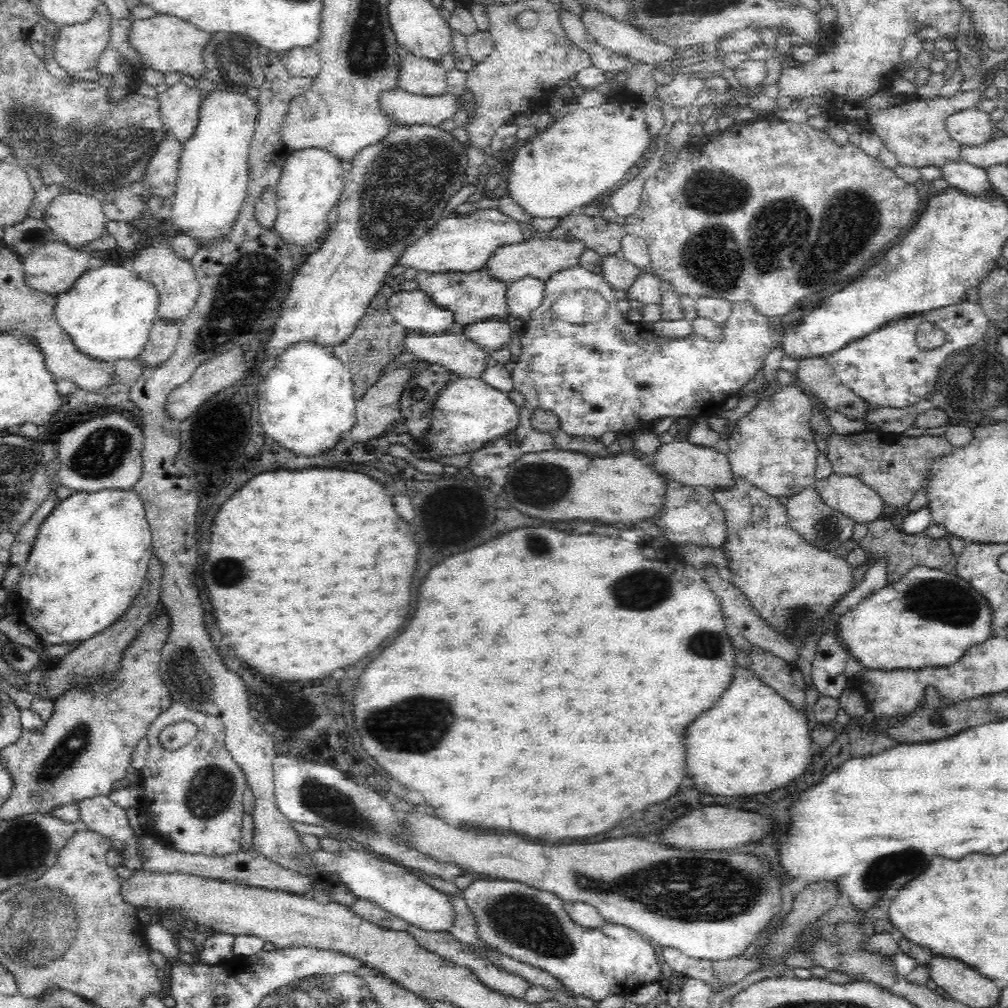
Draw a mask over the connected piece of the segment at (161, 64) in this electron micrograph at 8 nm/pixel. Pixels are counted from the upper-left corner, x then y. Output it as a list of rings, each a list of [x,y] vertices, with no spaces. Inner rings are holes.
[[[157,14],[154,18],[136,19],[132,23],[132,30],[129,34],[129,40],[135,49],[140,53],[141,65],[139,69],[153,68],[160,72],[177,72],[181,76],[188,74],[195,79],[203,76],[204,48],[208,46],[207,42],[213,37],[214,32],[206,32],[198,28],[195,24],[172,14]]]

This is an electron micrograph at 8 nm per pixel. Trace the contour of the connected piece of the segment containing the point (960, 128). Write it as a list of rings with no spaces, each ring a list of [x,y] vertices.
[[[977,106],[953,114],[947,120],[950,136],[962,146],[980,146],[1000,136],[998,122]]]

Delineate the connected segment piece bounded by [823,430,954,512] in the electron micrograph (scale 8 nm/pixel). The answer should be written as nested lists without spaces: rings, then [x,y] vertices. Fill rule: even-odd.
[[[830,430],[823,438],[826,442],[826,456],[832,463],[832,472],[860,479],[878,494],[882,508],[887,512],[906,506],[923,488],[925,465],[928,464],[928,460],[952,452],[954,447],[948,436],[935,436],[932,432],[928,432],[928,435],[908,436],[904,432],[889,434],[878,430],[864,430],[840,435]]]

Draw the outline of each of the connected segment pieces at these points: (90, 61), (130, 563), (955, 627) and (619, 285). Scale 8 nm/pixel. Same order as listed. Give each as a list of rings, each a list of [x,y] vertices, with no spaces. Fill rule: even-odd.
[[[101,2],[90,20],[59,28],[53,58],[68,72],[94,69],[104,50],[111,47],[110,28],[111,14]]]
[[[104,489],[94,493],[75,493],[66,500],[56,504],[50,514],[44,519],[31,547],[27,562],[21,571],[20,581],[16,590],[19,596],[19,605],[21,606],[20,618],[38,636],[38,639],[43,644],[46,644],[46,646],[64,644],[64,642],[70,644],[70,642],[78,642],[78,640],[83,643],[94,638],[94,636],[100,634],[100,632],[106,630],[109,626],[112,626],[128,610],[132,600],[134,600],[134,596],[140,590],[140,586],[143,585],[144,578],[149,569],[150,559],[153,556],[151,528],[143,506],[142,499],[134,490]]]
[[[912,566],[898,580],[868,592],[860,602],[832,615],[831,632],[846,656],[874,670],[944,666],[960,658],[968,644],[990,637],[986,599],[966,580],[930,566]]]
[[[621,252],[614,256],[602,257],[602,275],[615,290],[626,290],[636,282],[640,276],[644,276],[648,270],[633,266],[628,260],[625,260]]]

